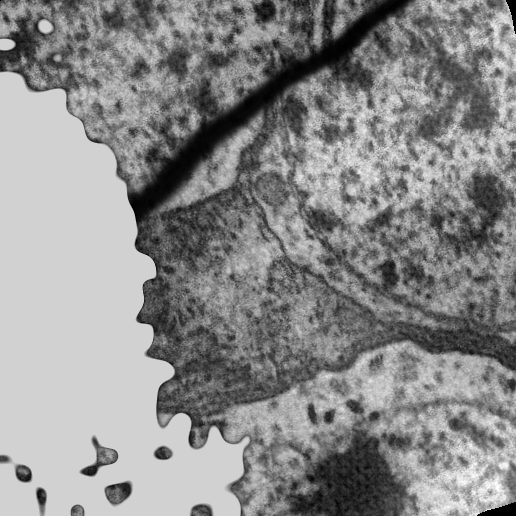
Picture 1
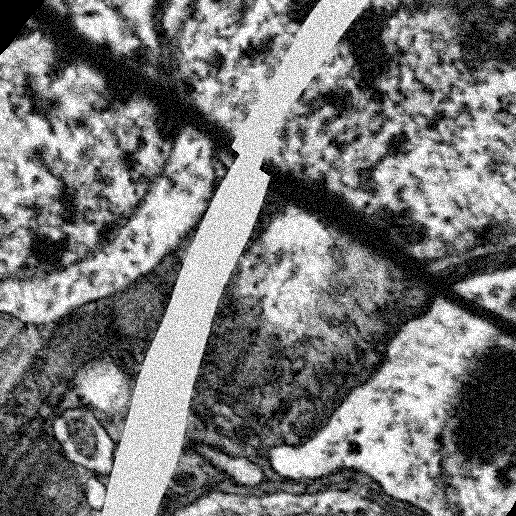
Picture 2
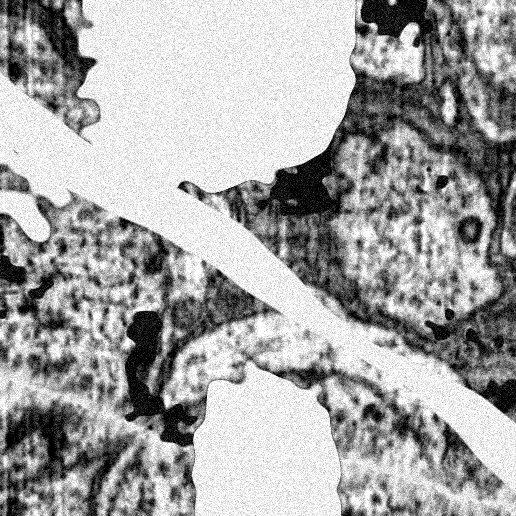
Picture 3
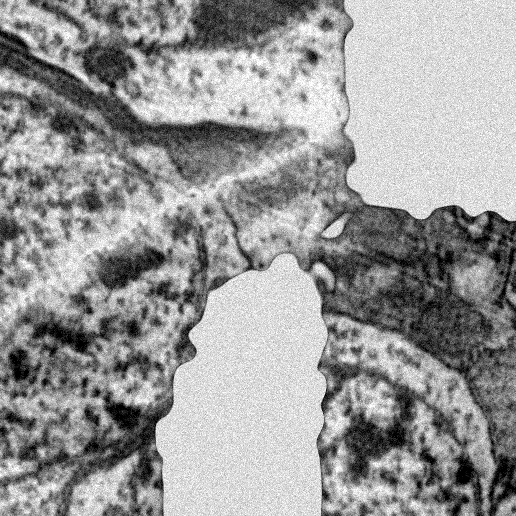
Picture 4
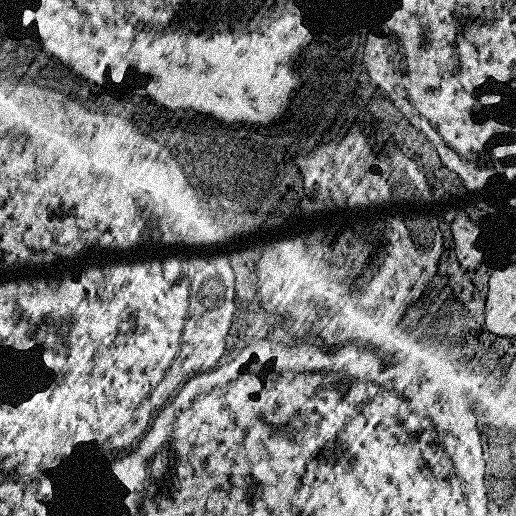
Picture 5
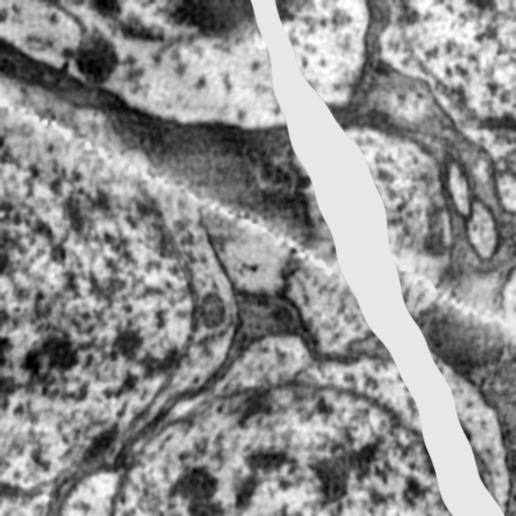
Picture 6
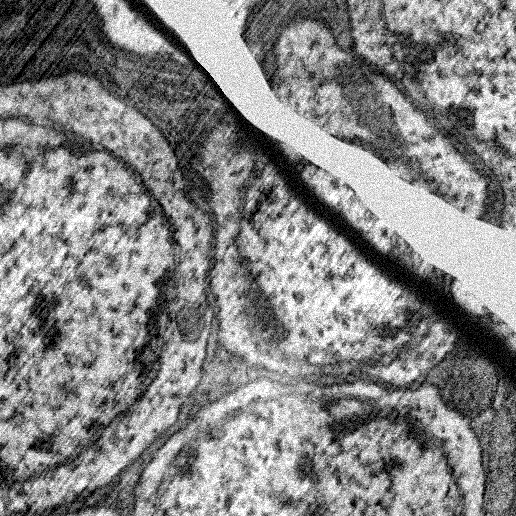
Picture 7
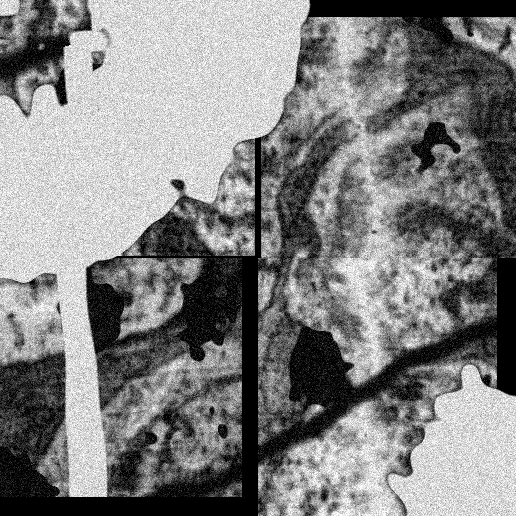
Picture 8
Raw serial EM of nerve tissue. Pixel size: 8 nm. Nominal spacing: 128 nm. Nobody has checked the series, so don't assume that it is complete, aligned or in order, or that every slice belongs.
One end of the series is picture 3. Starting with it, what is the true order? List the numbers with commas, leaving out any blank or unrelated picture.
3, 1, 2, 4, 6, 5, 8, 7

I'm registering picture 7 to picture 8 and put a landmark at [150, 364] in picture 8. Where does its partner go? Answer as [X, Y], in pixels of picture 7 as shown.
[125, 94]

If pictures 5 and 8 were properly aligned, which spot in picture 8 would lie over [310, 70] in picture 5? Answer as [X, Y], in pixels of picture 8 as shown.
[466, 107]

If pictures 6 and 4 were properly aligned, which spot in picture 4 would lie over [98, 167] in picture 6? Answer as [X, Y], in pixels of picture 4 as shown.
[94, 165]

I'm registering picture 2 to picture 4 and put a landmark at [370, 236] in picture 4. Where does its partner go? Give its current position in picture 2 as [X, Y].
[239, 346]

